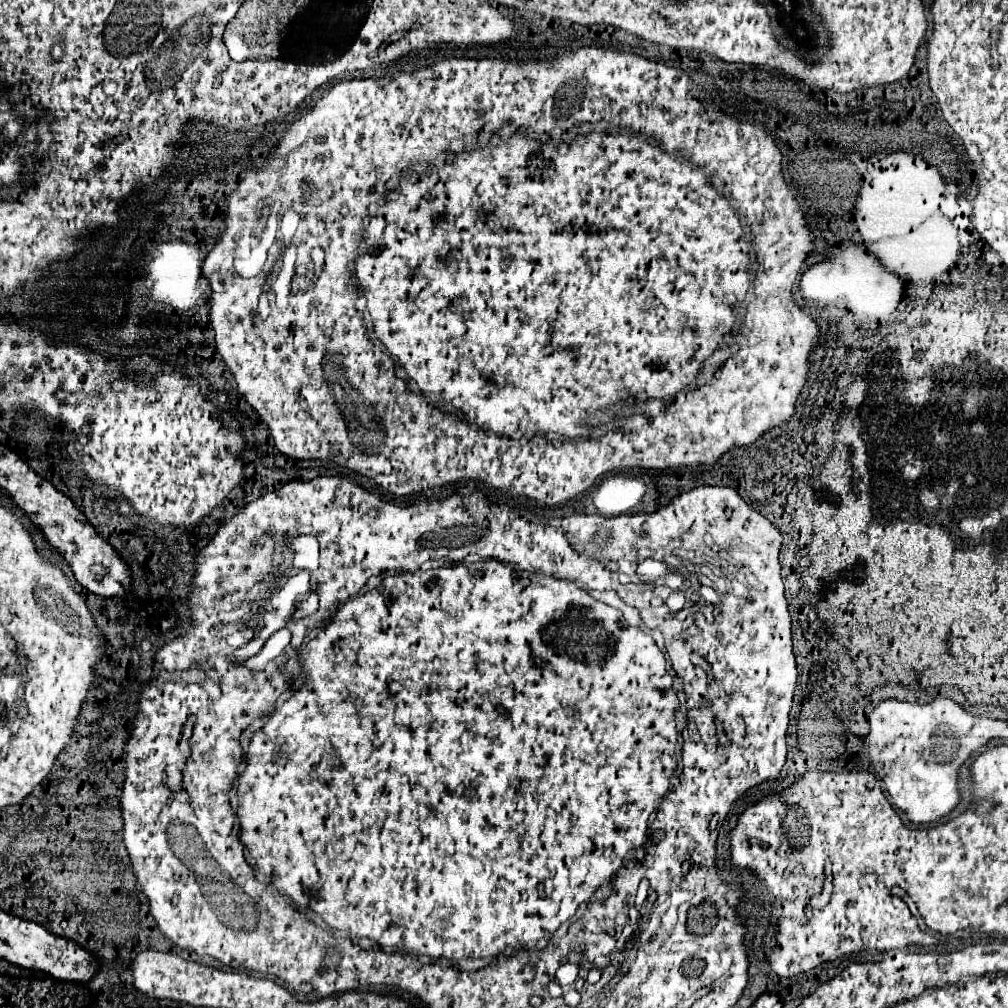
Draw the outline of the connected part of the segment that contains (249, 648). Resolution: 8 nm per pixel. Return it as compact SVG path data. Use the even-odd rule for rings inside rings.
M259 637L253 638L243 647L234 650L234 655L245 659L255 656L258 652L261 651L262 647L264 646L264 639Z

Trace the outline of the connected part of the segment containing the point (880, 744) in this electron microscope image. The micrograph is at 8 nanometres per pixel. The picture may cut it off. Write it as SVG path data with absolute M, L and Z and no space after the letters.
M950 698L928 704L882 700L870 714L870 732L864 738L864 758L884 780L892 804L902 808L916 824L938 822L960 800L958 766L990 738L998 738L996 722L968 714Z

